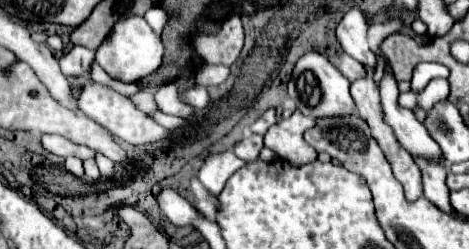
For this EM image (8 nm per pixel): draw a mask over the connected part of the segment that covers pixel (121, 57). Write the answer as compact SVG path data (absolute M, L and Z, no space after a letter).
M126 16L120 18L108 38L96 50L96 62L116 80L120 82L136 82L138 76L150 76L157 70L163 60L164 44L160 36L146 24L140 16Z

